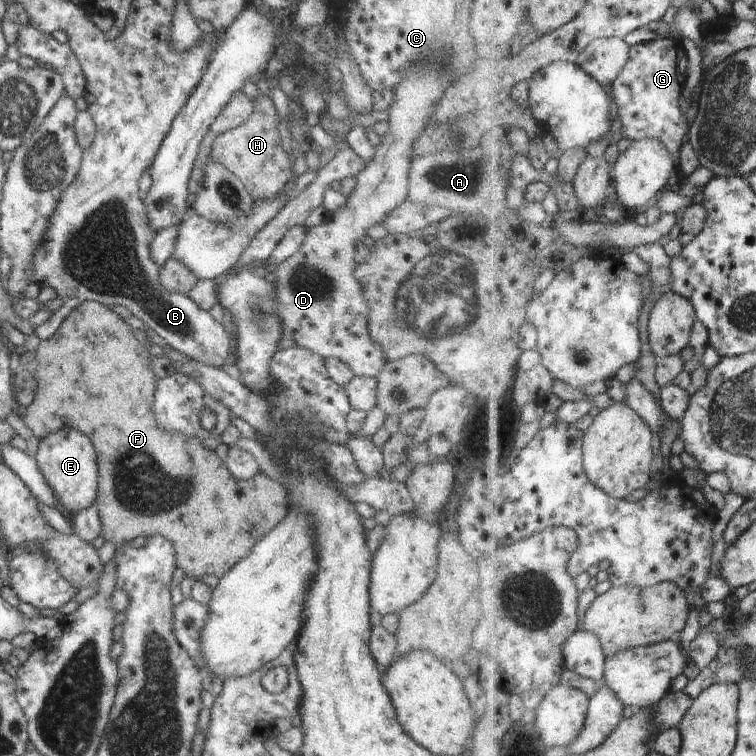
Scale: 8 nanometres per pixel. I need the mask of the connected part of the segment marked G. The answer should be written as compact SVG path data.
M668 35L651 43L634 45L627 67L612 84L617 127L631 141L646 137L661 140L678 156L691 129L686 113L680 108L688 79L688 52L681 40Z

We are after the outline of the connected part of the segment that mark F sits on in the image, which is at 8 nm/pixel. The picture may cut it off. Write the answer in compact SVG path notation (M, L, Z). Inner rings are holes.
M86 301L78 308L75 308L63 320L52 337L40 341L38 348L29 356L28 361L37 382L37 388L34 399L26 407L26 415L22 417L22 420L24 420L26 426L32 430L34 435L40 439L48 433L54 432L56 428L61 429L67 426L79 430L90 439L97 454L99 468L98 490L94 503L102 525L101 534L104 540L112 542L118 548L126 542L132 542L139 535L161 535L173 544L177 567L182 568L185 575L187 574L195 580L198 580L198 578L200 580L204 574L214 574L214 576L222 578L239 560L246 558L252 552L254 545L261 538L264 538L278 523L284 520L284 517L289 512L287 492L282 484L262 472L248 480L236 480L218 455L209 448L203 447L201 439L198 437L187 437L177 432L164 432L158 424L153 411L153 398L158 378L152 372L150 360L149 350L143 343L138 341L135 330L122 317L119 317L112 308L105 304L96 301Z

